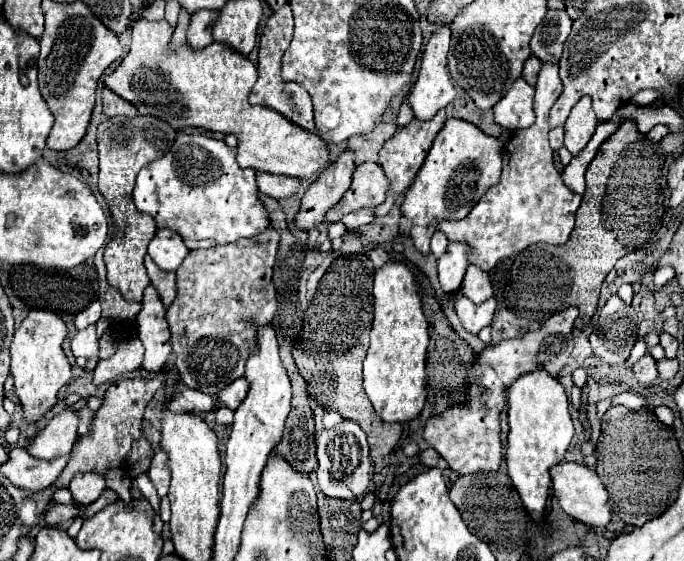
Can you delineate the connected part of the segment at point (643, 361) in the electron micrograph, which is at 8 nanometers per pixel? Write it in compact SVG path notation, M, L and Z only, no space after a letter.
M642 356L642 358L634 364L634 368L632 368L632 372L634 372L636 378L638 378L638 382L640 382L642 386L646 386L646 388L652 386L654 378L658 376L654 364L656 364L656 362L654 362L652 356Z

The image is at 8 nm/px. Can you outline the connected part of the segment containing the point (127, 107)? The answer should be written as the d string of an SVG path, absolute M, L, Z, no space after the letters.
M104 88L102 90L102 106L104 106L104 114L106 116L138 116L138 110L132 108L130 102L126 102L124 98L120 98L118 94L114 94L112 90Z

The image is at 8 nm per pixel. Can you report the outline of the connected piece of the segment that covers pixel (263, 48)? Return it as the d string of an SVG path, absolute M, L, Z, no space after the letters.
M284 6L278 12L274 12L266 26L264 32L260 36L260 54L258 54L258 82L254 84L252 92L250 92L250 104L258 104L258 106L266 106L272 108L276 112L280 112L282 116L286 116L288 120L292 120L294 124L300 124L302 128L314 132L314 118L312 118L312 102L308 92L304 92L304 88L300 86L290 86L286 82L282 82L280 78L280 68L282 68L282 56L292 40L294 34L294 20L292 20L292 8Z

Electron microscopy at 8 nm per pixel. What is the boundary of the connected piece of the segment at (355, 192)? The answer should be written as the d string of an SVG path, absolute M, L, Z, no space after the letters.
M362 162L352 174L350 190L340 198L340 202L328 210L326 222L338 222L344 214L356 212L360 208L374 208L384 202L388 194L388 178L376 162Z

